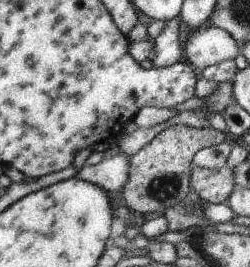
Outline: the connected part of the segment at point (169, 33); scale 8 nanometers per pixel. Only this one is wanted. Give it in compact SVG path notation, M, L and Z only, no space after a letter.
M179 16L164 21L164 29L153 39L154 52L151 56L153 67L163 68L179 62L182 44L179 42L179 27L182 22Z

